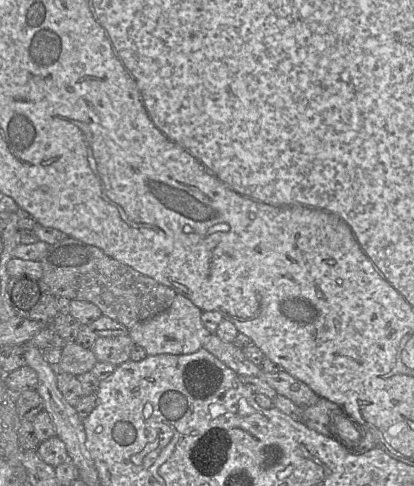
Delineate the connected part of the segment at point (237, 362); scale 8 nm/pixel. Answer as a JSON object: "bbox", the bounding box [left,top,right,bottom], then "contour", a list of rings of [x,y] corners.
{"bbox":[203,333,262,377],"contour":[[[213,333],[204,340],[203,348],[216,356],[238,375],[261,377],[262,369],[248,360],[242,350],[233,342],[225,342]]]}

